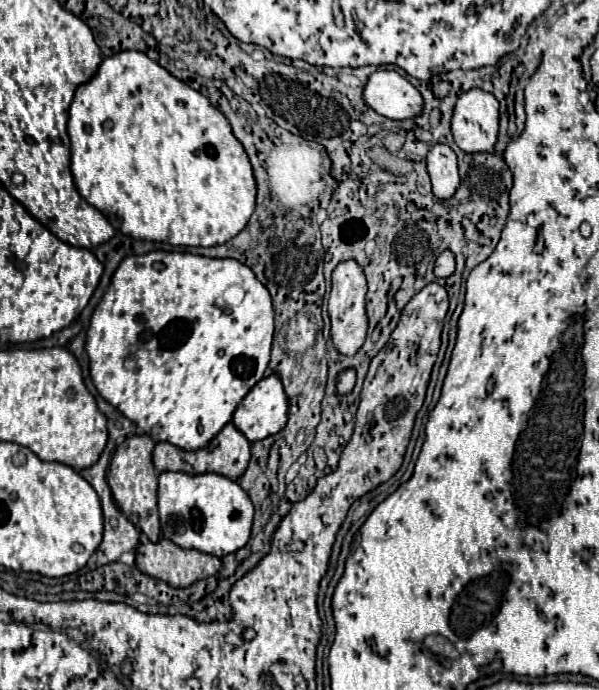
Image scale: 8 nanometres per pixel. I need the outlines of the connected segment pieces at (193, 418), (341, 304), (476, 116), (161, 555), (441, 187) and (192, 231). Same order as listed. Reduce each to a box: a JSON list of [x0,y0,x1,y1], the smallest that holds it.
[[87,250,273,450],[329,260,367,356],[453,88,499,152],[135,538,221,588],[427,144,459,200],[67,50,257,246]]

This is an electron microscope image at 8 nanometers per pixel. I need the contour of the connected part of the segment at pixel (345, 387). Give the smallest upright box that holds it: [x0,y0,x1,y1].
[337,368,355,394]

